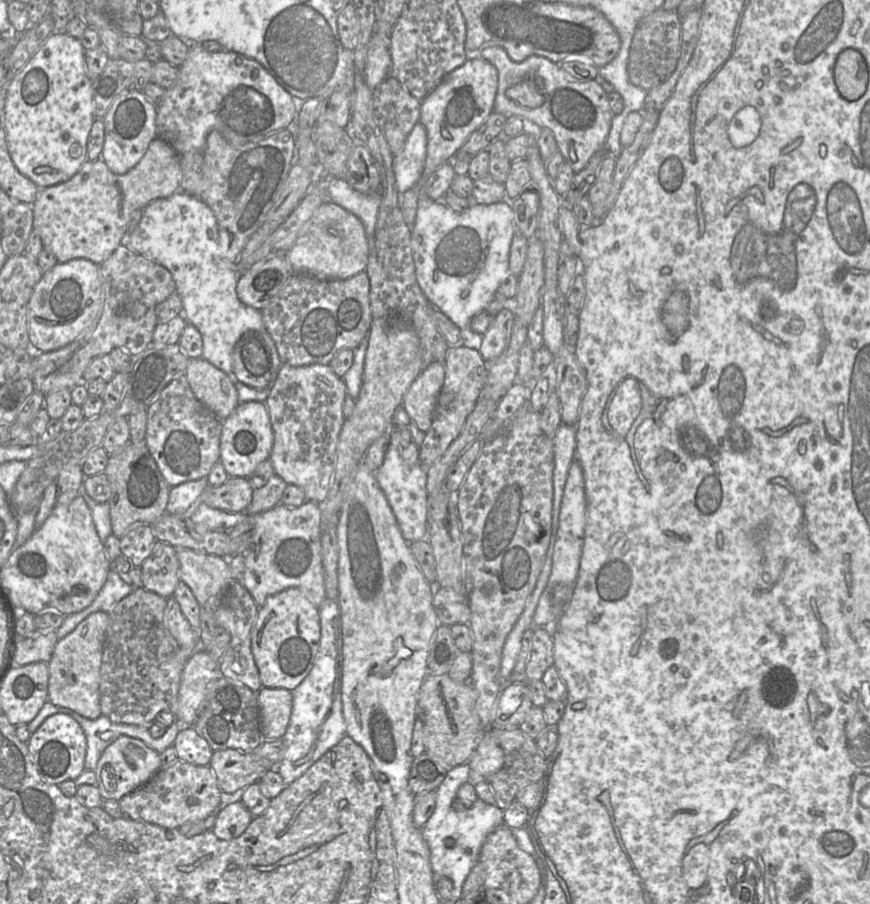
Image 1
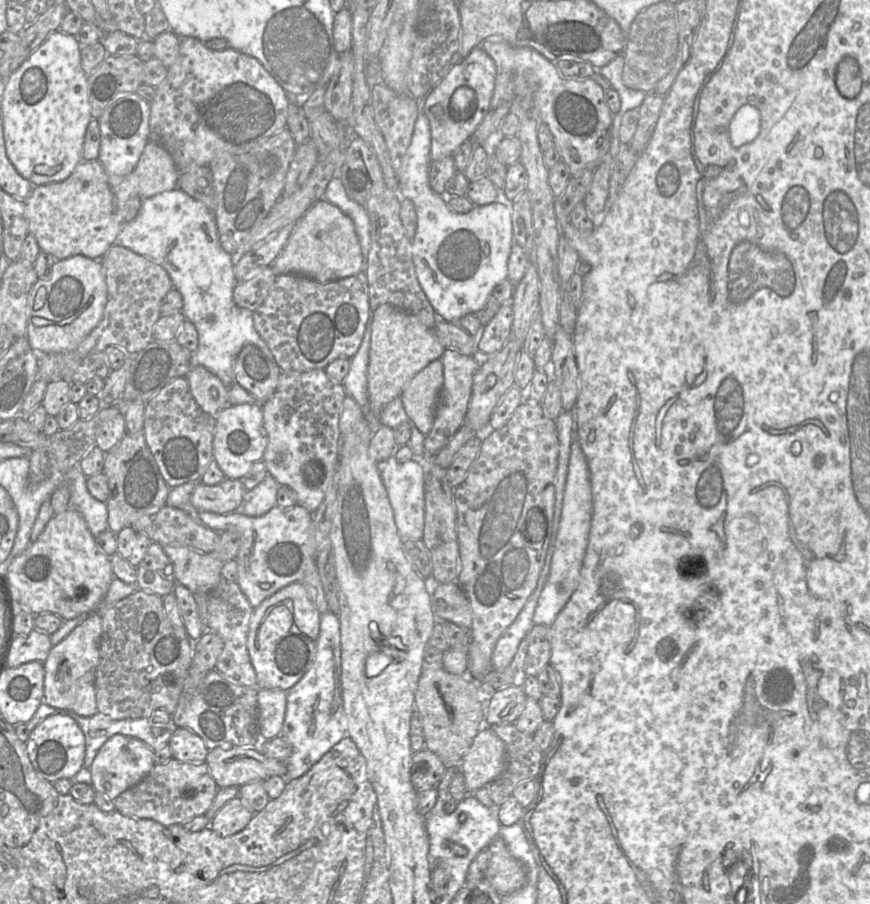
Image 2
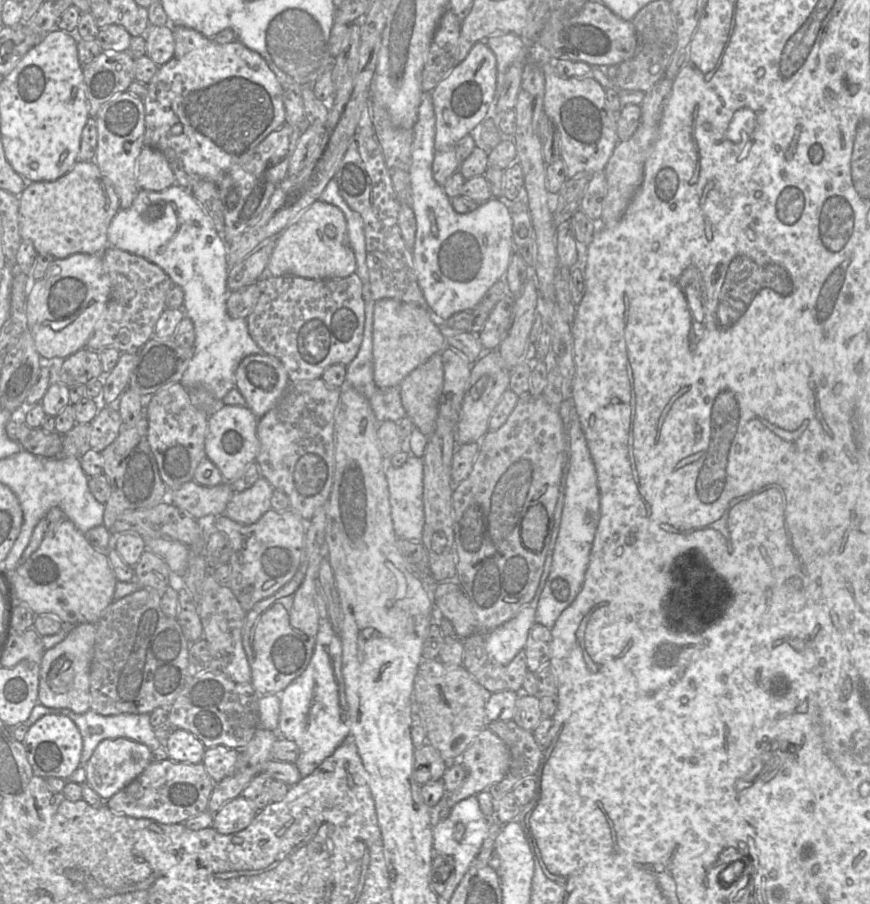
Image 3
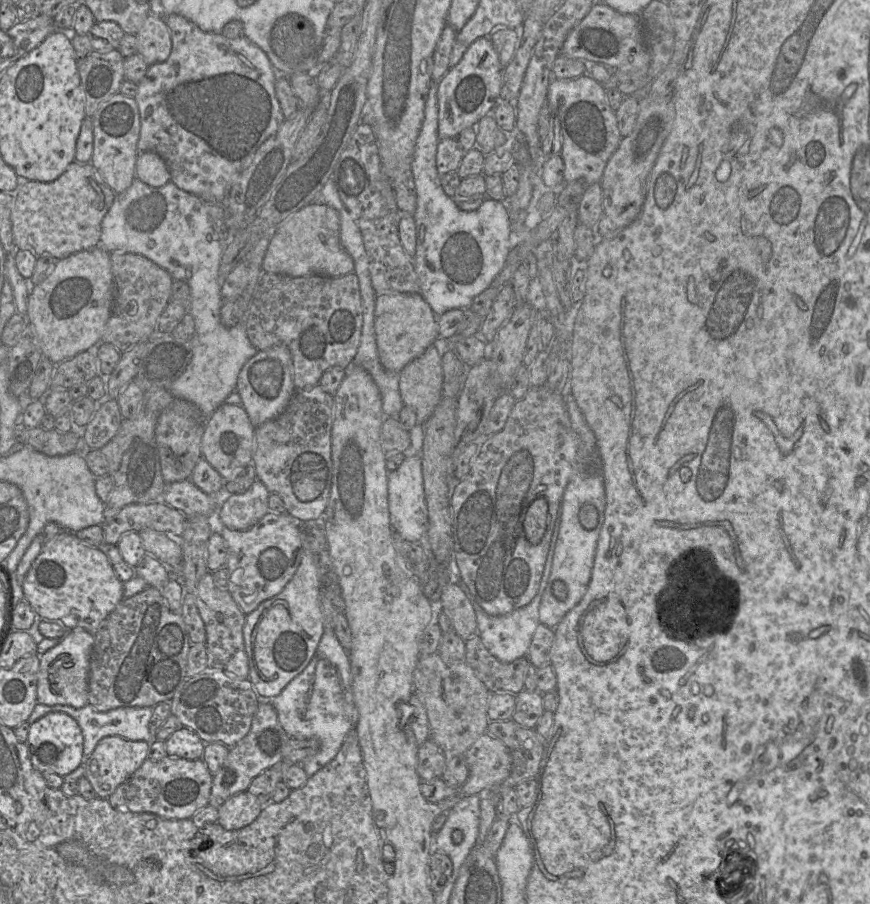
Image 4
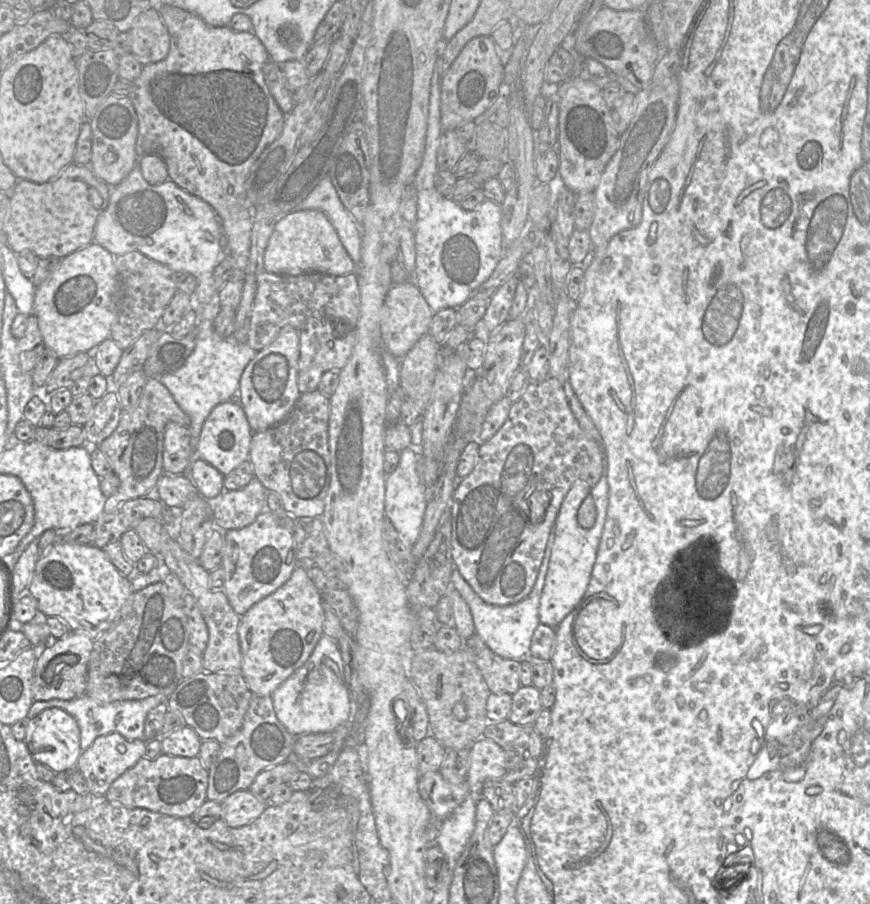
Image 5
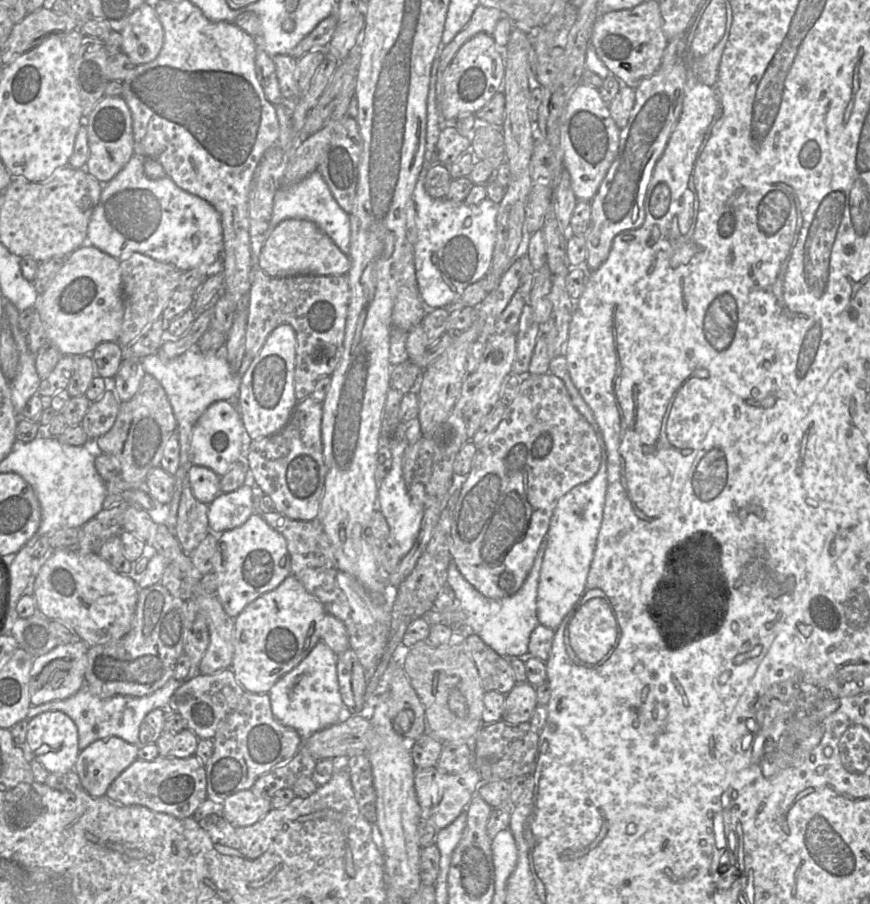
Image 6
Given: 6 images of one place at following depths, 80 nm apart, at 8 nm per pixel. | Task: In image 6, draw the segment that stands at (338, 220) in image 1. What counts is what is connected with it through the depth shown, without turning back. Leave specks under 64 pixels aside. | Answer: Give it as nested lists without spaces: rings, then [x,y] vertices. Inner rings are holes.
[[[299,219],[279,223],[266,239],[258,260],[258,268],[272,277],[346,275],[350,267],[350,258],[316,224]]]

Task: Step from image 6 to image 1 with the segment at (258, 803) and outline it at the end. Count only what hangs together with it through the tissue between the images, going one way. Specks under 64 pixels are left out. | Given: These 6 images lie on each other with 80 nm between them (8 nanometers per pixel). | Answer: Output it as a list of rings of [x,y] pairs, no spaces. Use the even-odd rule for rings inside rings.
[[[225,797],[225,803],[219,808],[213,828],[213,834],[221,840],[231,840],[240,836],[248,827],[253,816],[237,797]]]

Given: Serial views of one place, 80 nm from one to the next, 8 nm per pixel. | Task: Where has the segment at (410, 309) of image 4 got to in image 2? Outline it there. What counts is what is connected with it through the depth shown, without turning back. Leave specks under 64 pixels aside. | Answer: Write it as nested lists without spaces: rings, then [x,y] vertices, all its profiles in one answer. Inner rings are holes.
[[[382,304],[373,311],[367,369],[369,411],[365,412],[365,418],[369,422],[369,427],[372,432],[375,433],[379,427],[382,426],[378,421],[381,410],[393,399],[400,397],[405,386],[418,372],[432,361],[441,359],[444,350],[445,348],[440,343],[435,329],[428,328],[418,316],[389,304]]]

